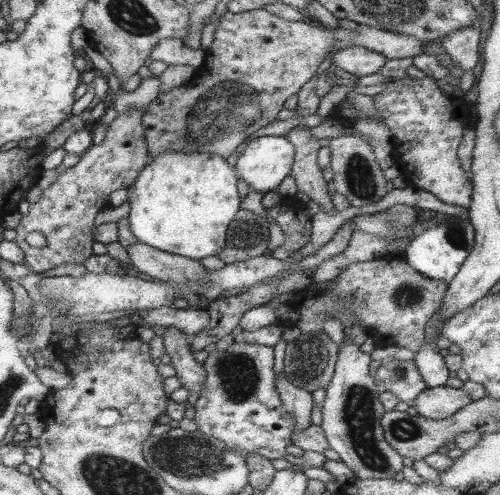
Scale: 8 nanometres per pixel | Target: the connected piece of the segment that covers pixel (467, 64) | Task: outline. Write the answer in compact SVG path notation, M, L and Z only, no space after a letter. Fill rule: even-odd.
M469 26L469 28L449 32L443 38L439 38L439 44L453 58L453 62L457 62L463 70L473 68L481 56L477 52L477 46L479 46L477 26Z

